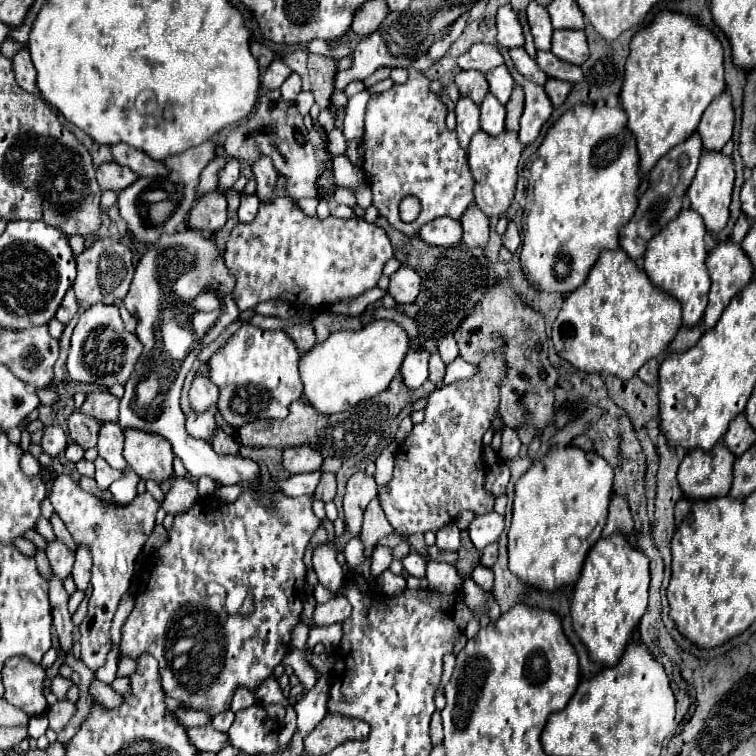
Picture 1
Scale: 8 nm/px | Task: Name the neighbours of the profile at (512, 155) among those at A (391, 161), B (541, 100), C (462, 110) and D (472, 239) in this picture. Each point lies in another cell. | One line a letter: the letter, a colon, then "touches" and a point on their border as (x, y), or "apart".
A: touches (471, 175)
B: touches (520, 140)
C: touches (470, 138)
D: touches (481, 211)

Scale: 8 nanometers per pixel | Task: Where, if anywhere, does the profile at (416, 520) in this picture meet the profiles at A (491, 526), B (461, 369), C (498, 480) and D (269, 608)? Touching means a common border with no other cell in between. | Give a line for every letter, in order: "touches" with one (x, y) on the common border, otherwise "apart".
A: touches (484, 513)
B: touches (464, 378)
C: touches (486, 487)
D: apart

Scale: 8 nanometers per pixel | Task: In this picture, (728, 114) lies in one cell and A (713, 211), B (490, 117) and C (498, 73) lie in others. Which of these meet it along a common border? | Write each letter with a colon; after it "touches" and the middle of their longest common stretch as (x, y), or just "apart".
A: touches (712, 149)
B: apart
C: apart

